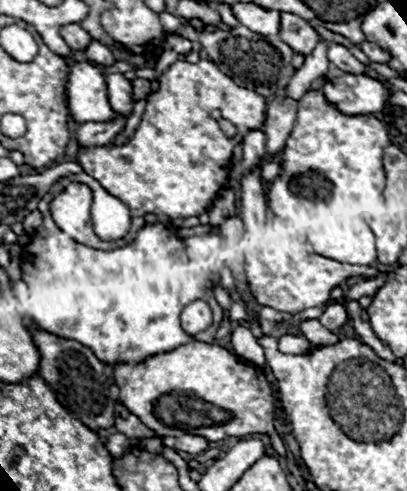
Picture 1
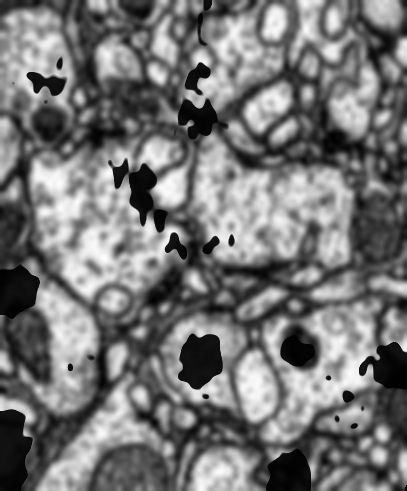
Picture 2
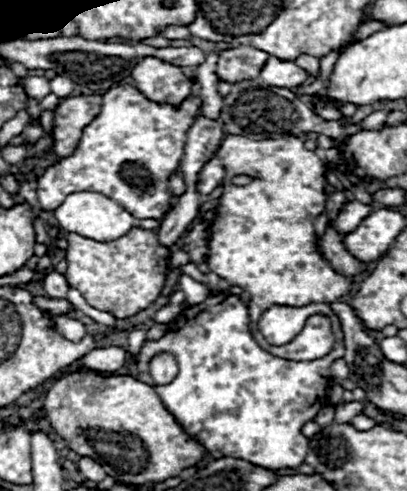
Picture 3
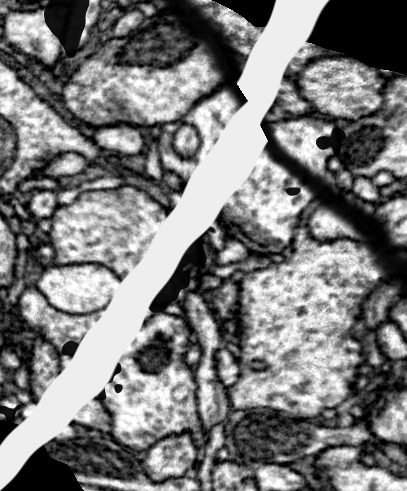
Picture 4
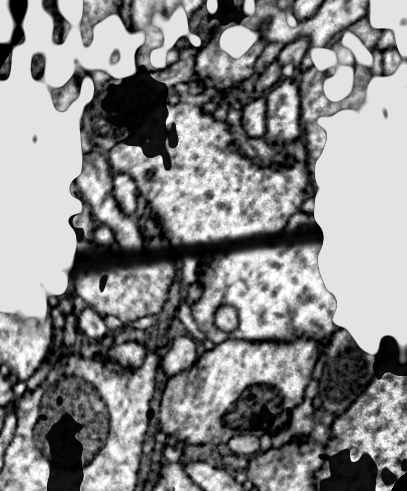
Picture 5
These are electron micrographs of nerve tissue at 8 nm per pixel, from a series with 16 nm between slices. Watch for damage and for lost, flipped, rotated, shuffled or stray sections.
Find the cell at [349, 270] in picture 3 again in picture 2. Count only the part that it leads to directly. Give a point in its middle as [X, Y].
[237, 135]

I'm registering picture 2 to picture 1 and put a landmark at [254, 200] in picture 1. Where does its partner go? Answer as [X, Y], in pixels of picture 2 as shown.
[260, 304]

